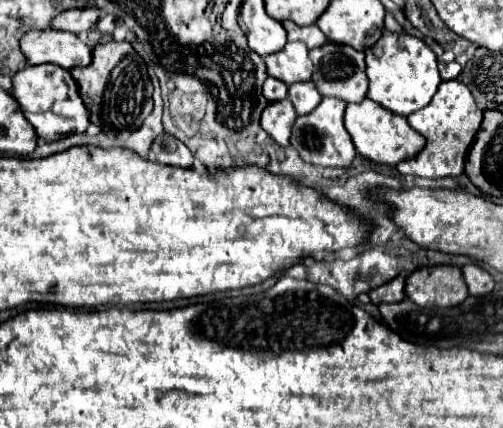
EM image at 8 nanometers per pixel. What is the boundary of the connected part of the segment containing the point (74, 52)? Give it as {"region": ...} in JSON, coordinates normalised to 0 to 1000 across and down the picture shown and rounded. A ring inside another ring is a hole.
{"region":[[[58,70],[42,89],[42,121],[62,154],[105,145],[125,159],[177,154],[181,112],[141,75],[121,70]]]}

